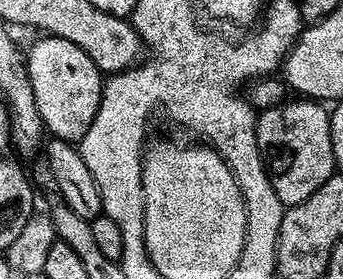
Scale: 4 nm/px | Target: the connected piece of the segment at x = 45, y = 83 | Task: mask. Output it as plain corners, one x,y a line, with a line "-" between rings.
48,34
37,39
41,40
35,41
30,46
29,52
27,48
27,67
29,70
29,85
35,94
35,106
39,106
39,114
45,123
46,133
58,140
79,142
83,138
83,134
87,134
87,130
99,110
103,74
97,69
95,62
91,62
91,58
87,58
87,54
79,46
75,46
58,36

